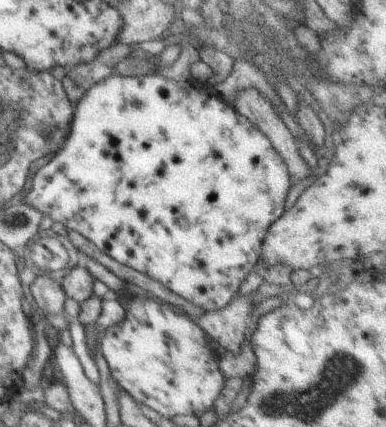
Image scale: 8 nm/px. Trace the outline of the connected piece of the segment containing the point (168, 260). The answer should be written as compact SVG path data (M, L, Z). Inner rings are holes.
M156 71L136 79L115 74L102 79L99 83L91 84L79 105L76 105L74 122L71 122L71 132L64 146L35 174L32 188L23 202L34 205L43 215L50 216L51 220L61 222L69 231L76 230L120 264L126 264L138 272L143 272L164 284L166 288L170 288L172 292L176 292L178 296L182 296L184 300L210 312L227 307L240 290L240 284L256 268L261 258L261 246L270 225L286 210L291 185L292 178L288 167L272 146L270 139L248 118L242 116L234 106L225 103L216 90L198 82L174 81Z

